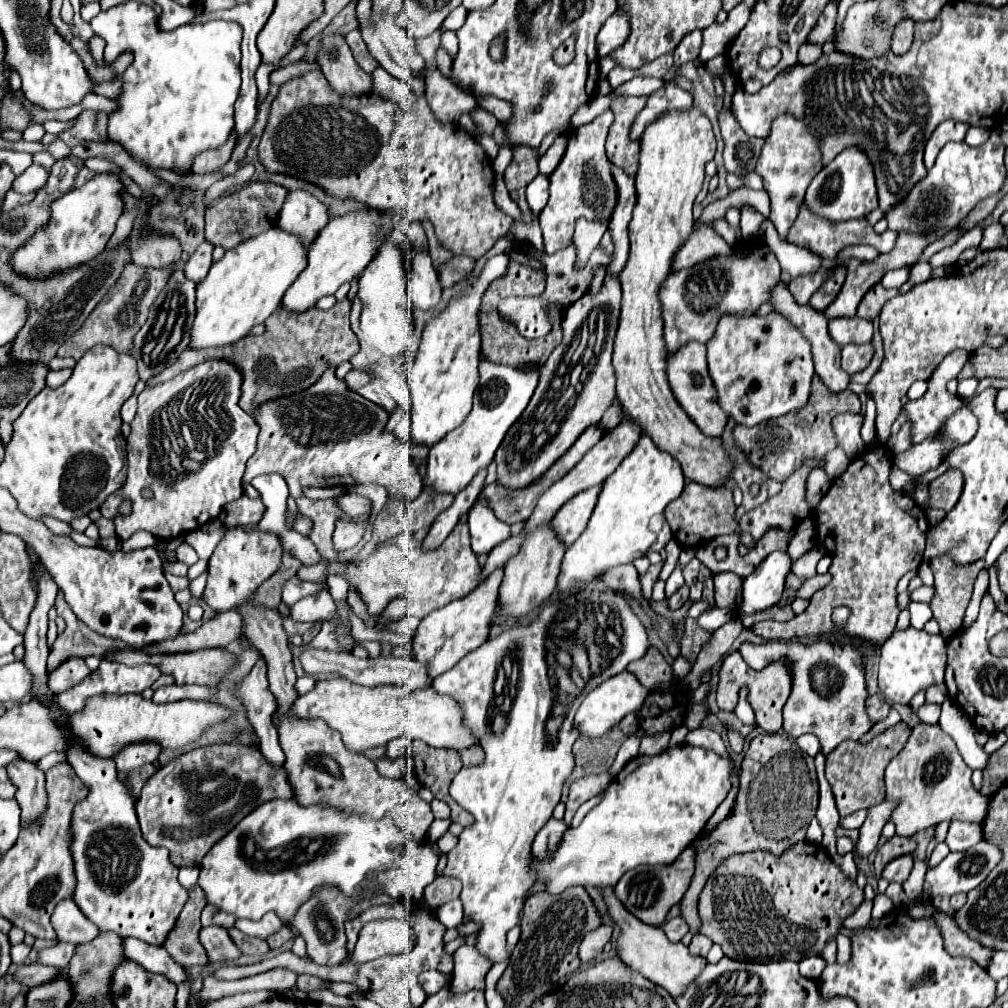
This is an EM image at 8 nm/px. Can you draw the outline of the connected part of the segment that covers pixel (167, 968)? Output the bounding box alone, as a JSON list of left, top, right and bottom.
[122,938,184,984]

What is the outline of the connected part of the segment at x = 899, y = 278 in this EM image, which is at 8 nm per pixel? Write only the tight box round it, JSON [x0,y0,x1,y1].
[880,268,908,290]

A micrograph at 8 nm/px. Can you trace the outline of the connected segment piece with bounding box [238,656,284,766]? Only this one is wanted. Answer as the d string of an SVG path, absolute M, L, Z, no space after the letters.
M258 656L256 666L242 680L238 694L244 700L248 718L262 742L260 752L270 762L270 766L284 766L284 752L278 742L278 732L272 724L272 712L276 710L276 696L268 688L266 660L262 656Z

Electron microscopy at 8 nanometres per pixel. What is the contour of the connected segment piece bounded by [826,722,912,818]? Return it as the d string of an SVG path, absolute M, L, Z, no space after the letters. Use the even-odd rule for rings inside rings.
M898 722L896 726L886 728L882 734L874 736L866 744L862 744L860 740L846 740L826 756L826 778L832 786L840 818L846 818L860 808L870 808L884 800L884 770L888 762L904 748L910 732L912 728L906 722Z

